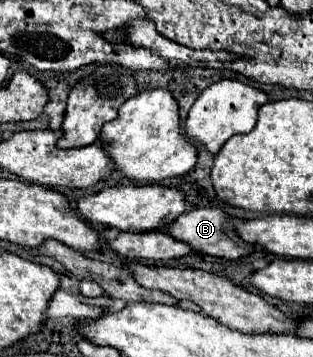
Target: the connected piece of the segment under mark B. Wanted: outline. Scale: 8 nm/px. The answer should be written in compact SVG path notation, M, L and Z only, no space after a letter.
M194 209L194 211L186 211L184 215L180 215L176 219L176 223L172 223L166 229L172 237L188 243L194 251L198 253L208 253L214 257L224 257L224 259L238 259L244 255L250 255L254 251L254 245L246 243L244 239L240 239L240 235L236 235L232 217L228 221L226 213L220 209Z

